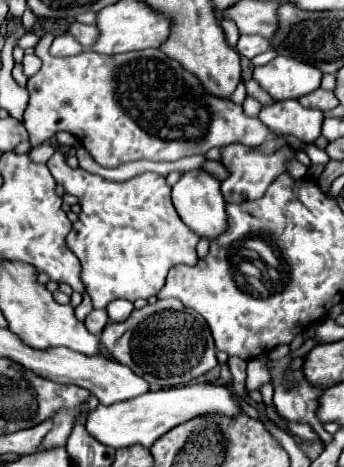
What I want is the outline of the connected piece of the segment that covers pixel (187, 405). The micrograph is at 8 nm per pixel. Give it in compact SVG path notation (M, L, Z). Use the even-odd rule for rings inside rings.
M205 382L199 384L185 384L183 388L163 388L157 392L149 392L143 396L137 396L133 400L117 402L113 406L97 406L89 412L89 418L85 420L85 428L93 438L97 438L101 444L111 446L115 450L129 448L129 446L145 446L149 448L161 434L169 432L173 426L191 420L195 416L203 414L227 414L235 416L241 408L233 400L231 392L225 386L211 386Z

